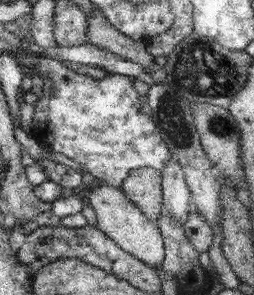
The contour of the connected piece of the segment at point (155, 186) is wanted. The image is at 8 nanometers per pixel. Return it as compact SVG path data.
M146 166L132 170L124 180L121 188L127 196L141 207L141 210L152 219L157 220L164 212L163 172Z

